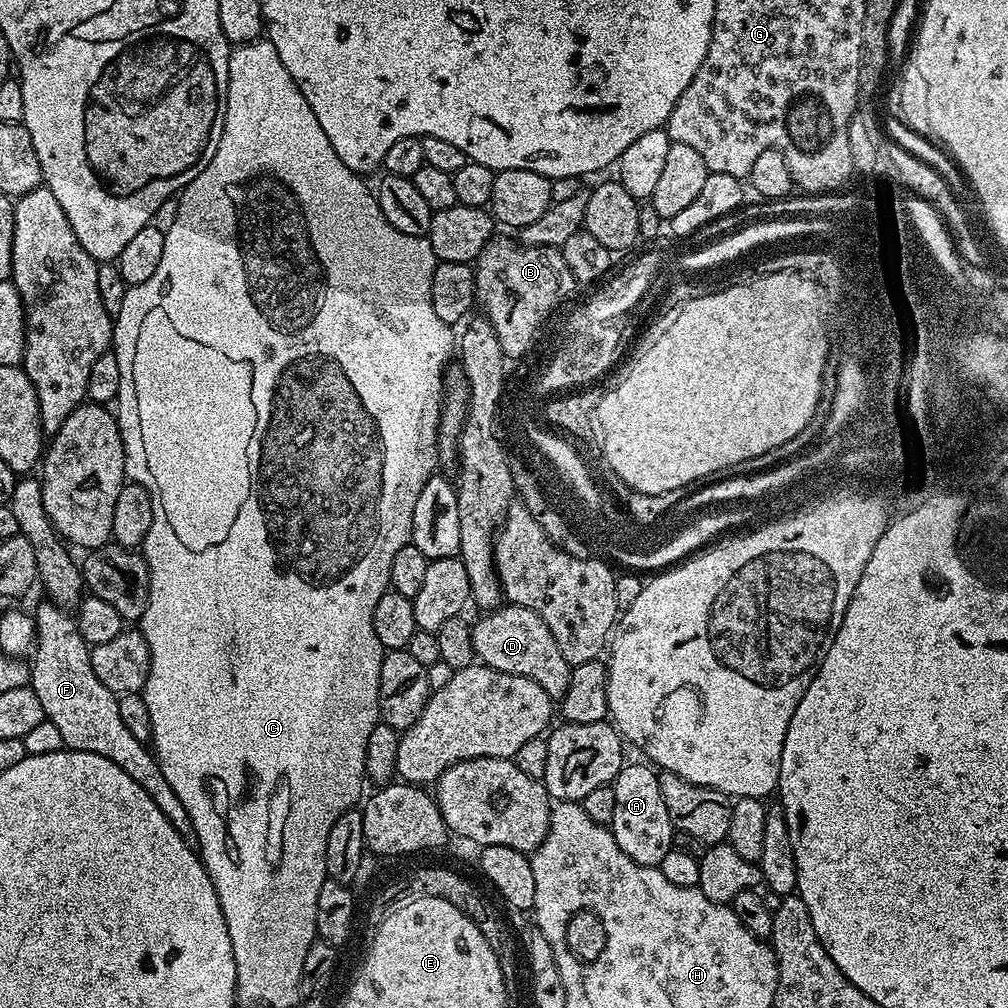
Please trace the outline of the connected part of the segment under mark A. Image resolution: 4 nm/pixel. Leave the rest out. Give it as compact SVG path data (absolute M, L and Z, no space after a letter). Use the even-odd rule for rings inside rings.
M625 763L611 786L614 790L614 818L610 825L614 842L629 858L634 858L642 866L657 867L673 848L674 829L670 810L662 798L662 786L657 769L651 763Z

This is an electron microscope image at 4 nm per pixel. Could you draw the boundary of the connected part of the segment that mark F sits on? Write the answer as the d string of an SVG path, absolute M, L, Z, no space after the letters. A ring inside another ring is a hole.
M44 598L41 601L34 611L35 643L30 659L30 686L34 694L38 694L38 702L42 702L46 719L54 722L62 733L64 748L102 754L102 758L110 758L114 766L122 766L122 770L154 798L154 806L166 814L170 826L178 830L186 846L199 849L194 822L190 822L186 806L182 806L178 794L174 794L170 782L166 782L149 745L126 730L126 722L122 722L122 713L118 711L117 696L98 682L98 674L94 674L94 666L90 666L90 645L82 638L75 615L69 609L60 608L53 600Z

